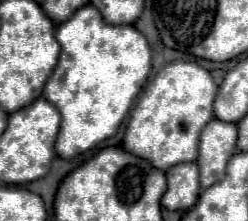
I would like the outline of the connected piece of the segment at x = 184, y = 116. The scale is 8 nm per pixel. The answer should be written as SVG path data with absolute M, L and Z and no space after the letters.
M192 61L168 63L138 95L134 109L130 111L122 147L136 157L150 161L156 169L170 169L178 163L196 161L198 137L206 123L214 119L212 103L218 93L212 75Z

